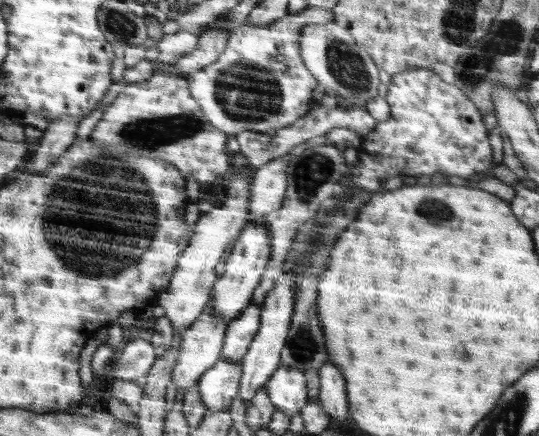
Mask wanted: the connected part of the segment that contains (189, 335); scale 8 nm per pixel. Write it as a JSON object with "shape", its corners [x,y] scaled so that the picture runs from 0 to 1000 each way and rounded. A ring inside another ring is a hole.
{"shape":[[[393,693],[384,695],[380,711],[367,727],[367,734],[362,736],[362,743],[354,745],[340,764],[332,812],[317,851],[317,876],[328,885],[328,894],[343,901],[351,888],[365,883],[375,860],[388,851],[412,821],[412,798],[417,784],[421,748],[423,743],[414,732],[399,727]]]}

